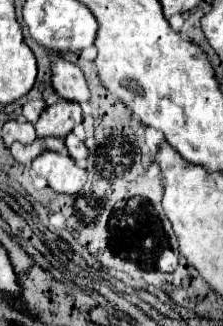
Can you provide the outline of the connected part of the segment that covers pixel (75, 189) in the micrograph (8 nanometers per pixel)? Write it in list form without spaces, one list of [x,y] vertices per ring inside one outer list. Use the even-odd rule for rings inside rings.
[[[41,153],[41,157],[33,161],[31,169],[37,175],[45,177],[55,193],[63,195],[77,195],[87,181],[87,173],[77,167],[67,153]]]

